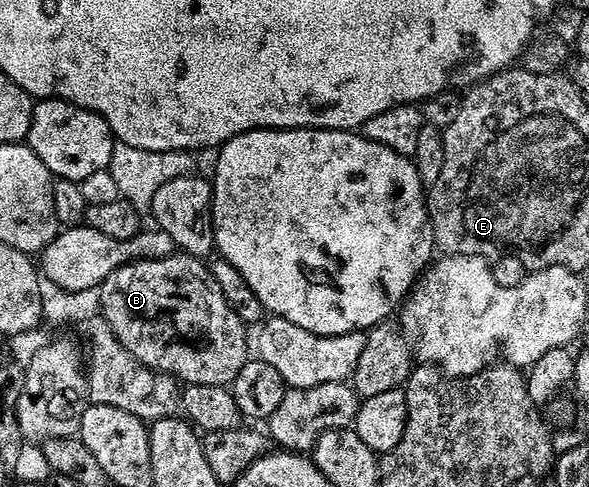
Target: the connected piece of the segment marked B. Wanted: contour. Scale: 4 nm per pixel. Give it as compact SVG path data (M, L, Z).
M174 252L168 254L166 258L139 258L136 262L126 262L124 266L120 266L118 270L111 272L101 281L100 294L100 317L107 320L111 332L119 340L119 344L123 344L123 348L127 348L127 352L131 352L131 356L135 356L135 360L139 360L147 368L158 370L160 374L169 374L176 378L178 383L229 386L235 380L235 376L239 376L239 368L243 368L243 364L250 361L251 342L250 339L249 342L245 339L246 323L242 322L241 317L233 311L231 304L227 304L227 300L223 300L223 292L219 292L219 284L215 284L213 273L209 271L208 265L202 259L194 258L192 254Z

